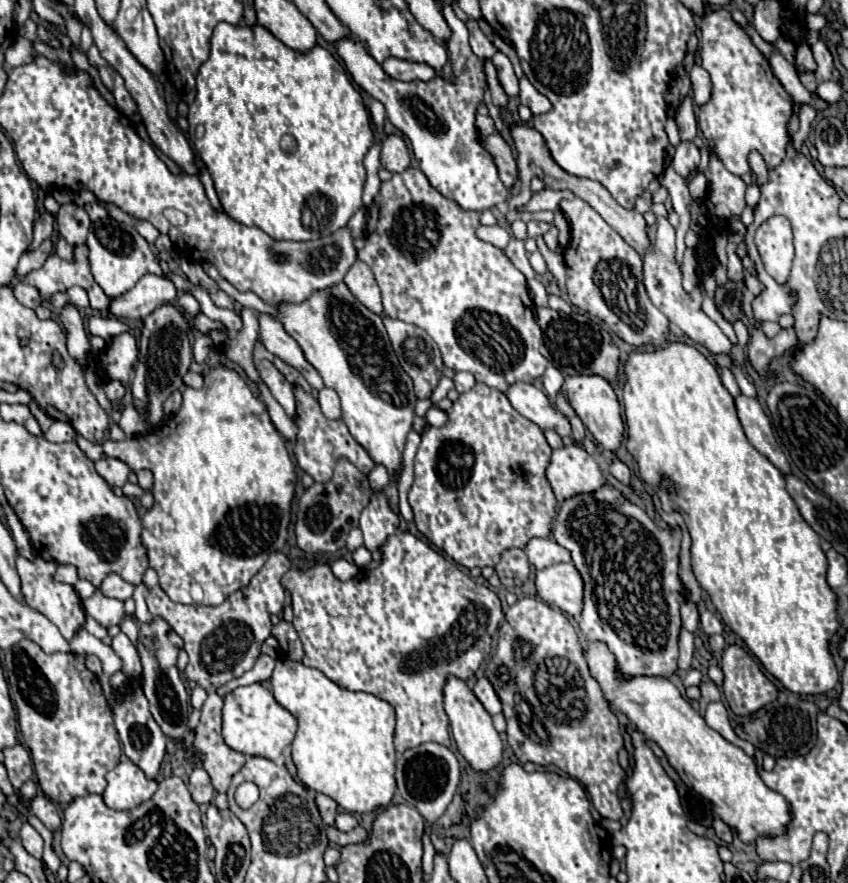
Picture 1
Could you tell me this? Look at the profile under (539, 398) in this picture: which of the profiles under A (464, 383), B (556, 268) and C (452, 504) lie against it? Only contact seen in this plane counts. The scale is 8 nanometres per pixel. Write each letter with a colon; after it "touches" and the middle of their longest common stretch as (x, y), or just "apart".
A: apart
B: apart
C: touches (520, 413)

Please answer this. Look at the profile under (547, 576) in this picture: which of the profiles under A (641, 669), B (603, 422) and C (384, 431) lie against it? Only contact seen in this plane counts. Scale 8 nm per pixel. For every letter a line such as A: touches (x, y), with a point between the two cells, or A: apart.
A: touches (582, 587)
B: apart
C: apart

